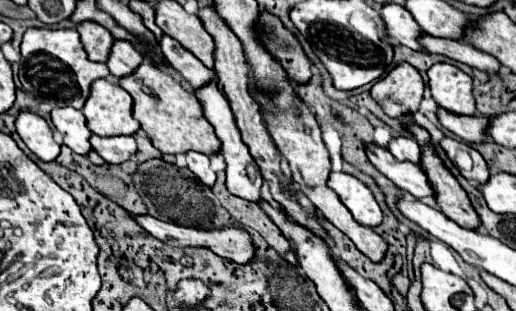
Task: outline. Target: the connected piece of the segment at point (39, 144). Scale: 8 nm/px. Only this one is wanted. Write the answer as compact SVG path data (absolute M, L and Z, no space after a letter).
M20 112L16 118L16 130L28 150L42 162L52 162L58 158L60 144L56 142L54 132L44 118L34 112Z

